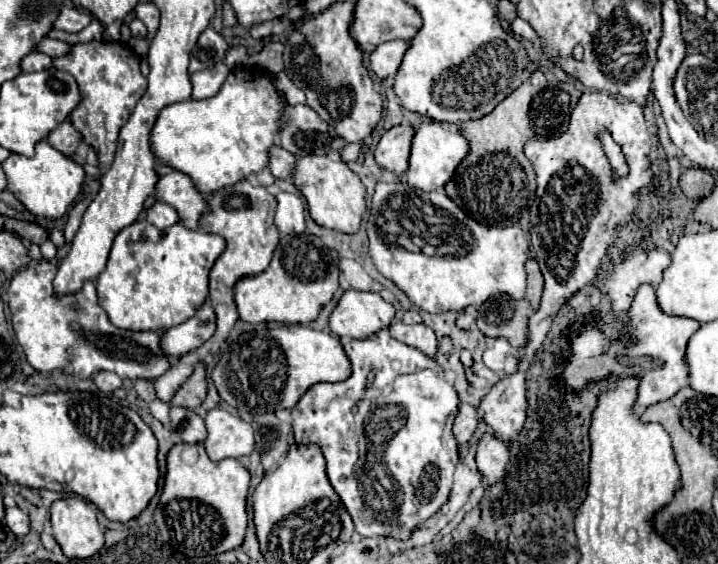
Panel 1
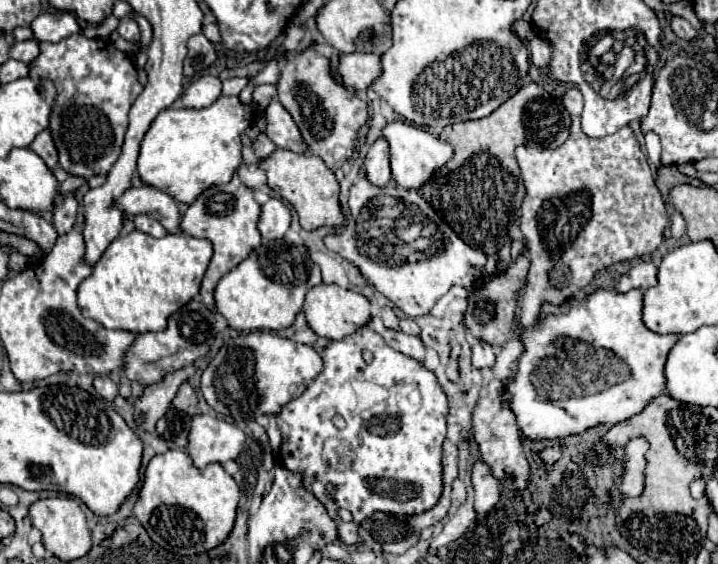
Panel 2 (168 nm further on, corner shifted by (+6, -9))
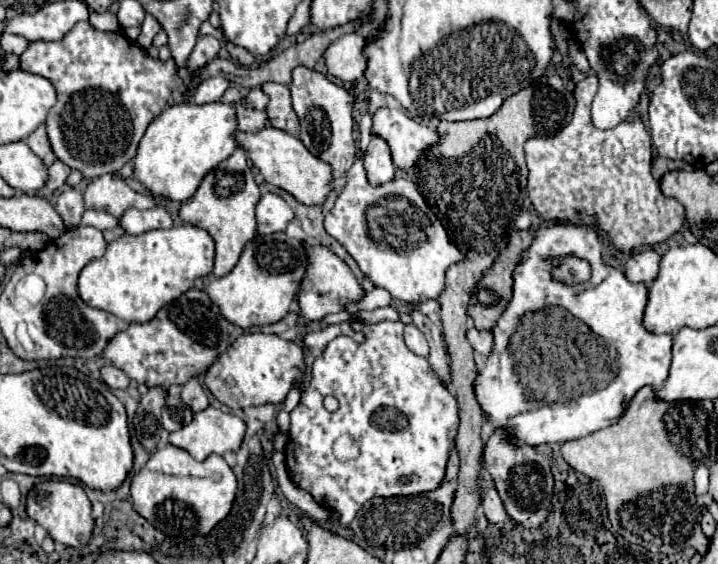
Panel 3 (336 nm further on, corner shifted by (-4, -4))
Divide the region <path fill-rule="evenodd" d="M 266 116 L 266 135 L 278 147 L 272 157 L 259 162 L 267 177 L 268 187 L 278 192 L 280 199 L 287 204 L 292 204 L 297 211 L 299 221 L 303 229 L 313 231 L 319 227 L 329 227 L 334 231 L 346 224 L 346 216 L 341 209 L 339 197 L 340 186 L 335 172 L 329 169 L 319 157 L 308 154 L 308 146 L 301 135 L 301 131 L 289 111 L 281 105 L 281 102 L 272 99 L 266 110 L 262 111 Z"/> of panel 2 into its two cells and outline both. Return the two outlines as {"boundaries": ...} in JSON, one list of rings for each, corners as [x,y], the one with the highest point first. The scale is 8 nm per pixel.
{"boundaries":[[[[278,98],[272,99],[266,110],[262,112],[266,116],[267,123],[265,134],[278,149],[285,149],[299,155],[308,154],[308,146],[299,127]]],[[[277,149],[272,157],[259,162],[267,177],[268,187],[278,192],[280,199],[292,204],[297,211],[303,229],[313,231],[319,227],[329,227],[334,231],[346,224],[346,216],[341,209],[340,186],[335,172],[329,169],[319,157],[312,154],[299,155],[285,149]]]]}

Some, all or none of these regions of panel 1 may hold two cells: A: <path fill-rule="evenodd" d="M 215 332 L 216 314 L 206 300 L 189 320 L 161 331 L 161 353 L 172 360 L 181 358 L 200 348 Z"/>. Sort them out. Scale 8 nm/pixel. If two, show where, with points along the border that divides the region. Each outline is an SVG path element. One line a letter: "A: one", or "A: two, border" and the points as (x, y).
A: one

